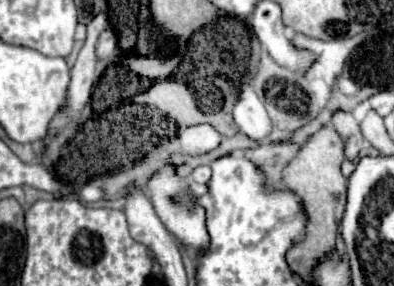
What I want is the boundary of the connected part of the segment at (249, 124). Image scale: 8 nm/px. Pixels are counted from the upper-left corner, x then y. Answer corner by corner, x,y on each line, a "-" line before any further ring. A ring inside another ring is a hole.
249,84
239,86
237,104
233,106
233,118
241,132
253,140
263,140
271,132
271,122
265,106

